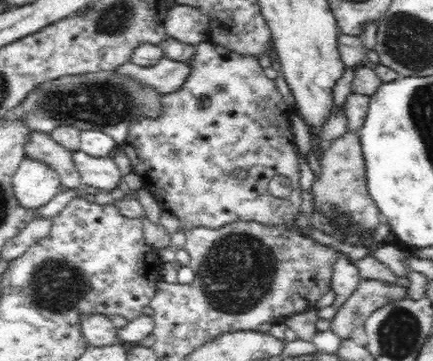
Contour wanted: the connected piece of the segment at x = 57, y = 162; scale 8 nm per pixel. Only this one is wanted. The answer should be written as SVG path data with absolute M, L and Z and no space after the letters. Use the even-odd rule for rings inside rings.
M31 131L22 150L24 158L40 161L56 171L64 187L77 188L82 184L73 160L73 151L56 143L49 133Z

